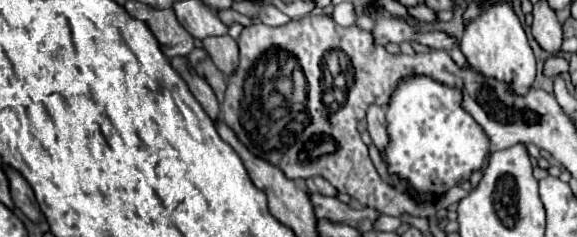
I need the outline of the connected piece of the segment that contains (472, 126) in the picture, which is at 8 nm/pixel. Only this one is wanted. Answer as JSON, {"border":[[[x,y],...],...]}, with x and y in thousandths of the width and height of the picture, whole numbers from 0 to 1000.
{"border":[[[705,316],[692,333],[667,451],[674,603],[660,637],[664,688],[674,738],[698,755],[712,814],[740,848],[764,840],[782,789],[816,755],[847,654],[844,561],[799,443],[799,376],[740,316]]]}

